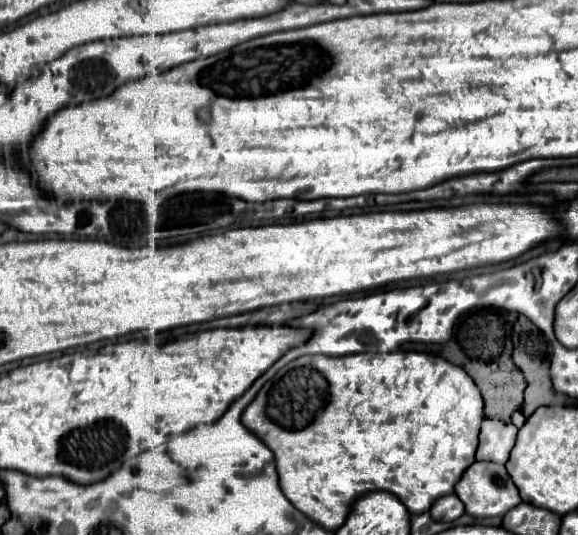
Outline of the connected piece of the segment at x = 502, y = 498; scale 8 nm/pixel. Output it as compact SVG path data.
M476 461L466 469L466 473L462 475L462 481L458 481L458 485L456 485L456 495L464 503L466 513L472 517L478 517L478 519L504 515L514 505L522 503L520 493L514 485L514 481L510 479L506 467L498 465L498 463L488 463L488 461Z

